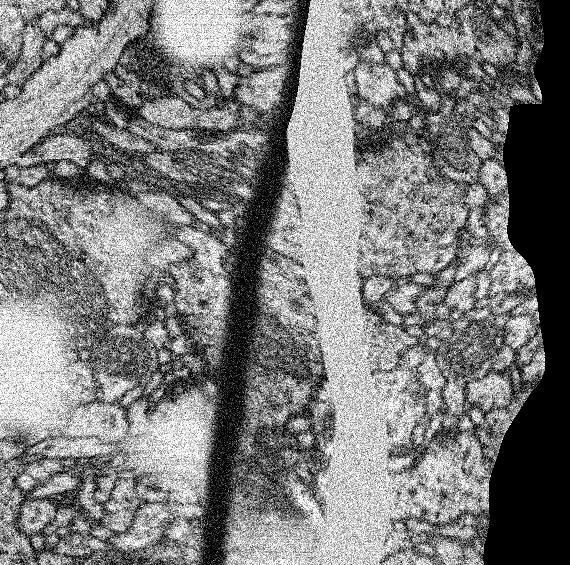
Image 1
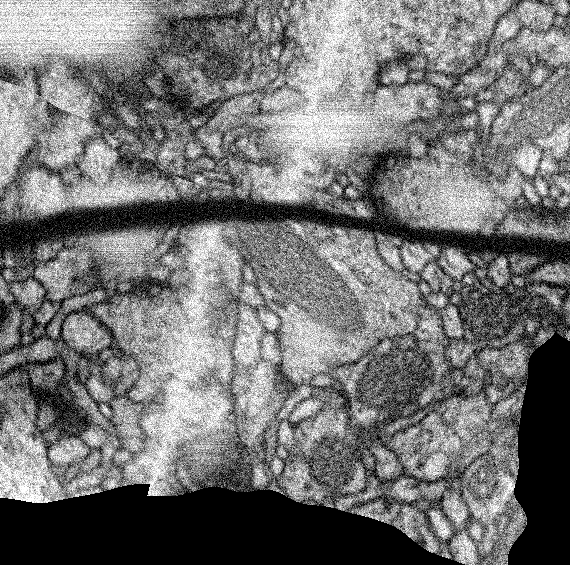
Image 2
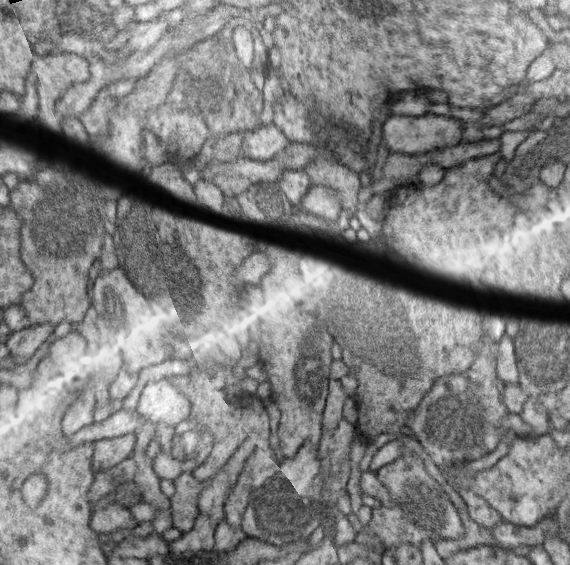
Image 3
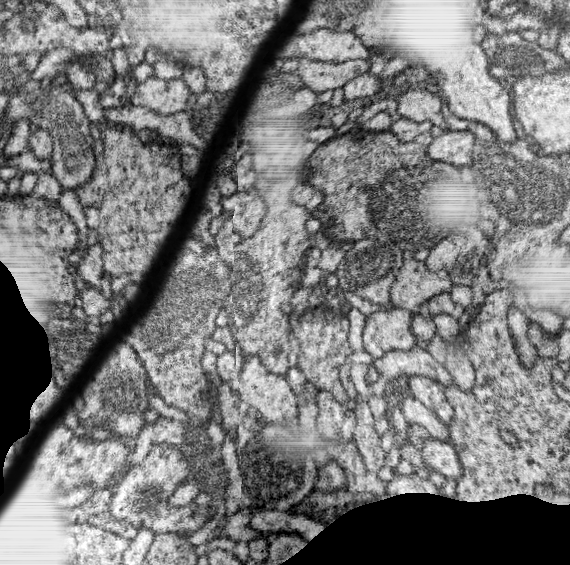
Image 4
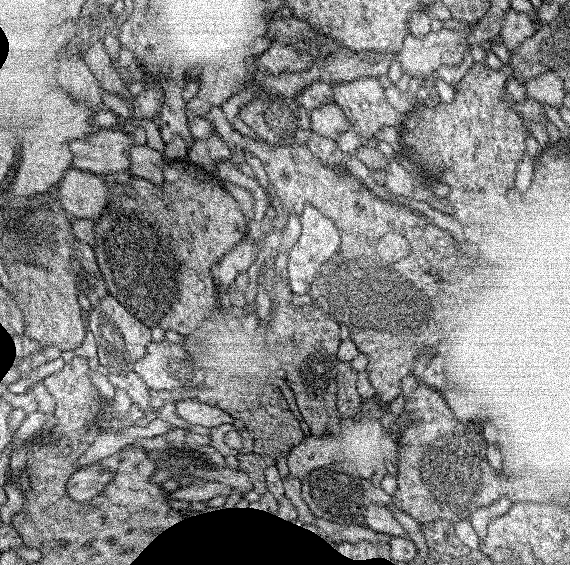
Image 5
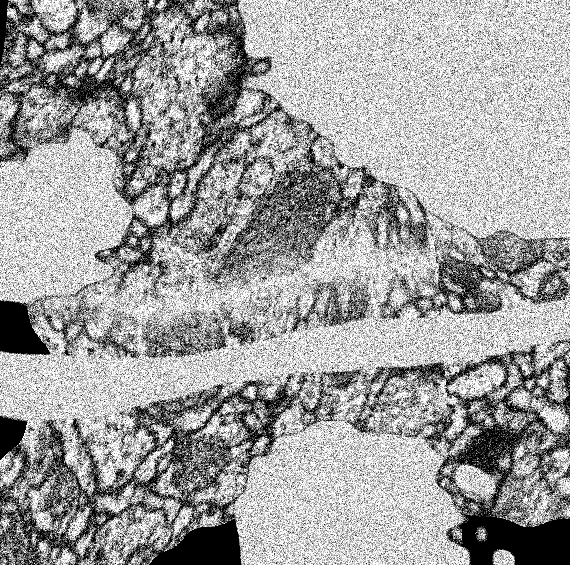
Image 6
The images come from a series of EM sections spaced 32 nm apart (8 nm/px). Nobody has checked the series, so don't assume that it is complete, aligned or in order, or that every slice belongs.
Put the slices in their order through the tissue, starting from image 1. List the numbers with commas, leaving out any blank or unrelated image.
1, 4, 3, 2, 6, 5

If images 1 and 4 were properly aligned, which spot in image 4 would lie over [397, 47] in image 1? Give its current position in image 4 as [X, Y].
[135, 58]

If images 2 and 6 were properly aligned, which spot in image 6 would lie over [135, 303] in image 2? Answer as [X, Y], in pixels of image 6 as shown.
[430, 386]

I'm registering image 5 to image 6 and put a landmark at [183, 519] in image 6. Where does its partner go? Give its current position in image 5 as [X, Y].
[464, 532]

